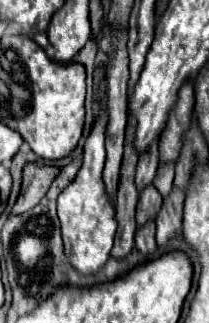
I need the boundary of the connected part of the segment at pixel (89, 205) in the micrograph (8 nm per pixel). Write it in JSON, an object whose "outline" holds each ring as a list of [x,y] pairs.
{"outline":[[[102,108],[84,144],[84,164],[76,174],[74,182],[58,196],[58,218],[62,224],[64,252],[68,256],[70,266],[74,266],[82,276],[94,276],[104,268],[104,264],[110,258],[110,250],[116,234],[114,208],[104,192],[104,182],[102,182],[102,168],[106,158],[104,128],[106,128],[106,112]]]}

